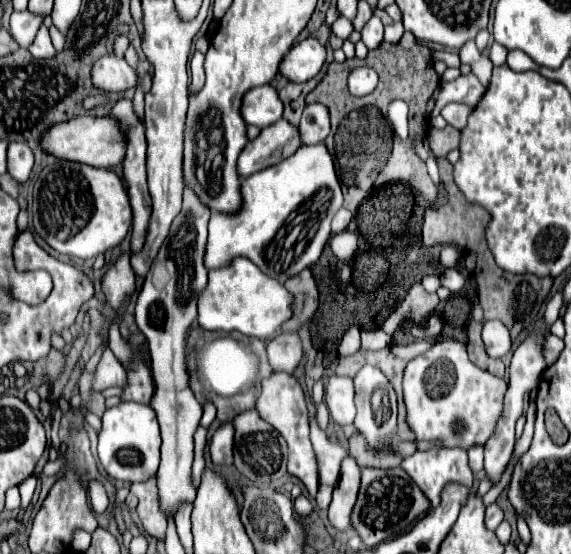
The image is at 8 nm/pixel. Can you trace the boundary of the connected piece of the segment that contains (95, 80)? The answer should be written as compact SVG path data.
M118 34L114 38L114 52L96 60L92 66L92 84L96 88L104 92L124 92L126 88L136 86L136 74L124 60L128 44L128 36Z

